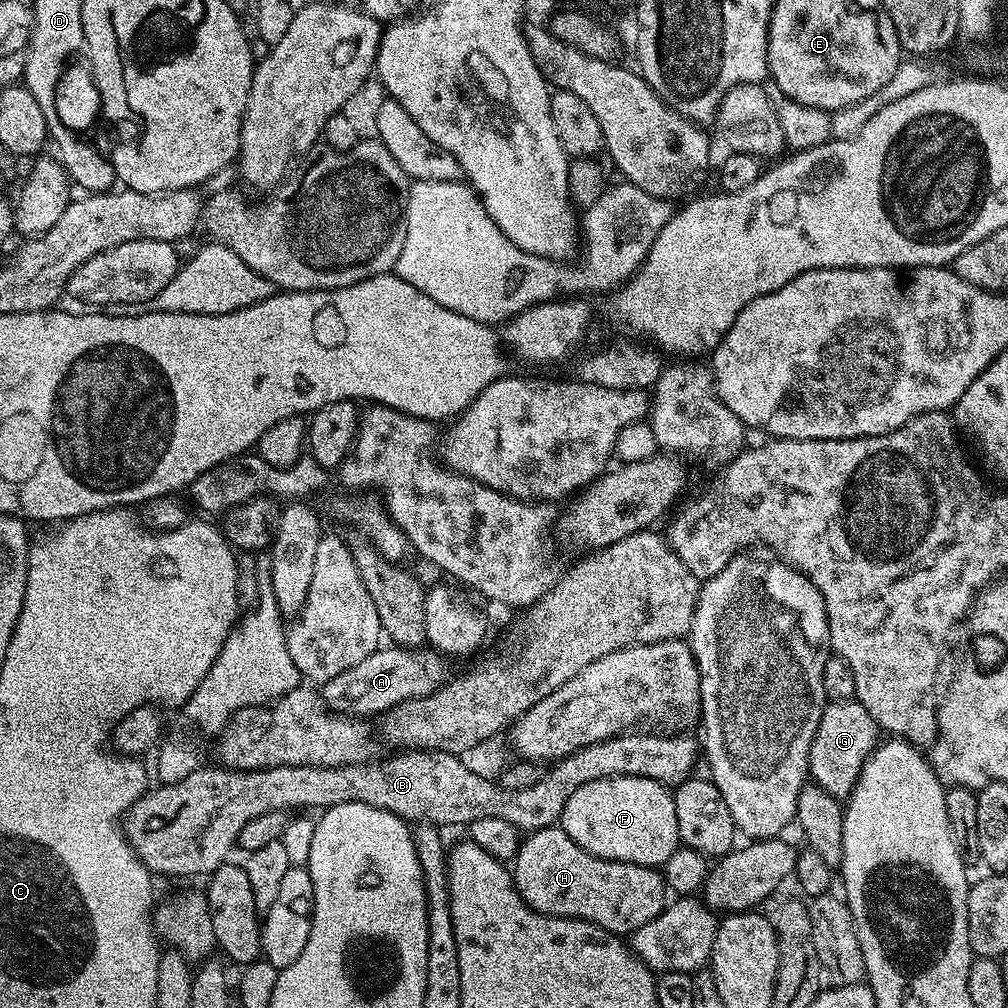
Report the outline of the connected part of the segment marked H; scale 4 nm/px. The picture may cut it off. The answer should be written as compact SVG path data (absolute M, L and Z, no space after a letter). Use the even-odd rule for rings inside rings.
M559 826L527 833L510 871L520 897L535 912L585 920L617 934L631 934L653 920L664 911L670 896L663 871L598 858L578 846Z

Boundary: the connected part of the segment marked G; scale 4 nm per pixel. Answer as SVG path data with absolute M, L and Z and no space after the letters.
M857 700L825 703L822 722L818 722L818 734L814 734L814 746L810 746L808 774L811 783L826 790L826 794L835 800L847 801L856 789L864 764L876 749L881 736L881 729L877 728L874 718L870 718L866 706Z

